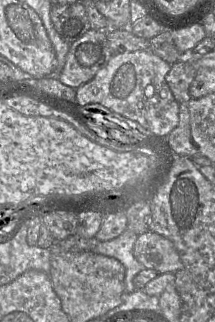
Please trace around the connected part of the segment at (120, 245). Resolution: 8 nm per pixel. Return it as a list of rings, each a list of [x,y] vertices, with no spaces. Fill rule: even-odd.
[[[126,229],[119,236],[108,240],[99,241],[91,252],[96,254],[113,257],[120,261],[125,267],[125,292],[132,293],[136,290],[134,286],[135,276],[144,269],[144,266],[139,263],[133,255],[134,244],[138,235]]]

